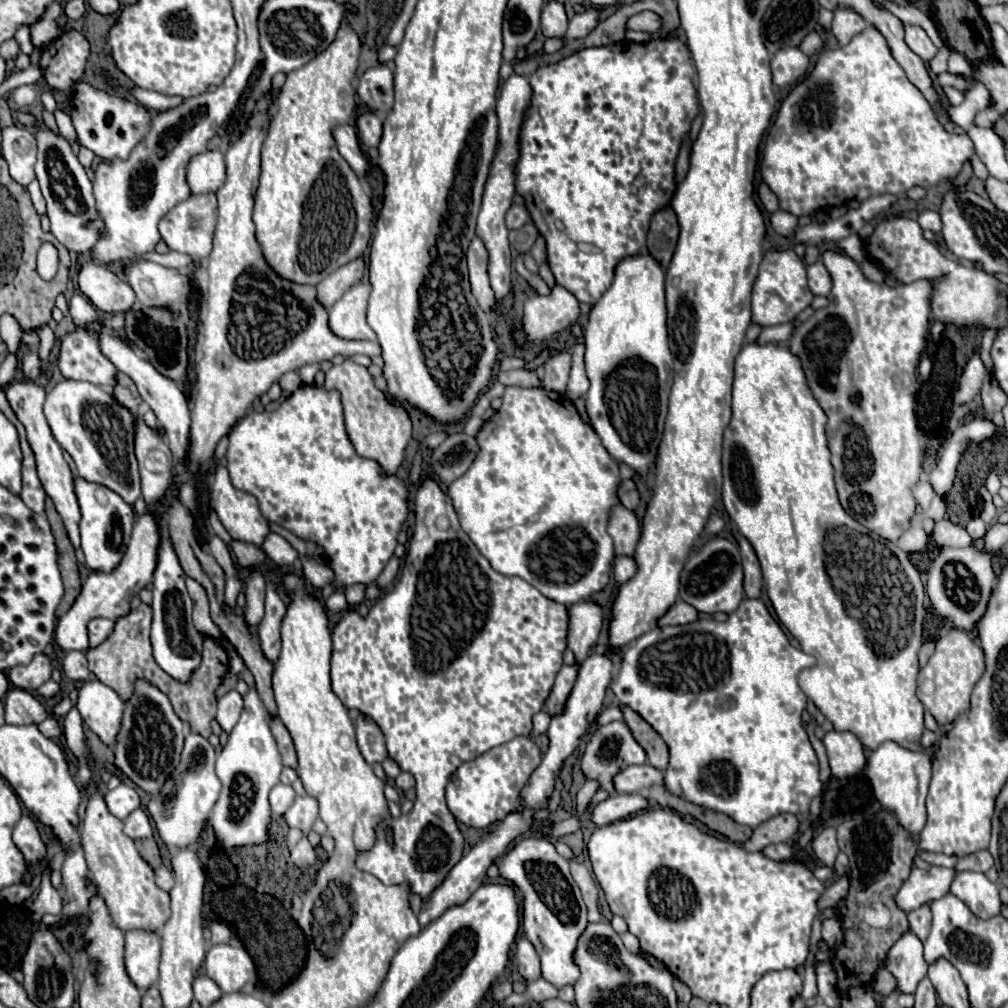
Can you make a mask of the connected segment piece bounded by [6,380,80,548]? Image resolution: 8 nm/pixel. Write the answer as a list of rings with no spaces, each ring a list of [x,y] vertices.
[[[22,380],[22,382],[12,382],[8,388],[6,388],[6,396],[8,396],[8,402],[12,404],[18,420],[24,424],[26,428],[26,434],[28,434],[28,442],[36,454],[36,464],[38,464],[38,478],[46,490],[46,494],[52,498],[60,518],[64,520],[64,526],[66,526],[66,532],[68,532],[68,538],[72,542],[74,548],[80,548],[80,532],[78,532],[78,520],[80,520],[80,508],[78,508],[78,498],[76,498],[76,492],[74,492],[74,474],[70,470],[70,466],[66,464],[66,460],[63,458],[63,450],[58,446],[58,442],[54,440],[52,432],[50,432],[50,426],[44,418],[44,412],[42,412],[42,406],[44,406],[44,388],[36,382],[30,382],[30,380]]]

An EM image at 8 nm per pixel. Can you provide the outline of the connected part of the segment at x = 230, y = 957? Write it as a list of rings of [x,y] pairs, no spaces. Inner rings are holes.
[[[218,944],[204,958],[204,974],[214,980],[222,992],[238,992],[256,976],[254,962],[246,948]]]

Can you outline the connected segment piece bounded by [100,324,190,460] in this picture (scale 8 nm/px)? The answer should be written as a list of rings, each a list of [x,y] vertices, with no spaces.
[[[102,324],[102,330],[100,330],[100,346],[102,346],[102,352],[108,356],[108,360],[120,372],[126,372],[126,376],[130,376],[130,380],[134,380],[134,384],[138,388],[138,394],[154,410],[154,414],[158,418],[158,424],[164,430],[164,436],[168,440],[168,446],[172,450],[174,458],[182,460],[186,456],[186,450],[188,450],[188,444],[190,444],[190,438],[188,438],[188,432],[190,432],[190,408],[188,408],[188,396],[186,396],[186,392],[174,380],[162,376],[152,364],[148,364],[146,360],[142,360],[124,342],[120,342],[118,338],[114,338],[112,332],[110,332],[110,328],[106,324]]]

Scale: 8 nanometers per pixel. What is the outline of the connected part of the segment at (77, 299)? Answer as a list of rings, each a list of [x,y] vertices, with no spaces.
[[[74,294],[70,300],[70,314],[74,318],[74,324],[78,324],[78,326],[82,326],[86,322],[100,320],[94,306],[84,296],[78,296],[78,294]]]

